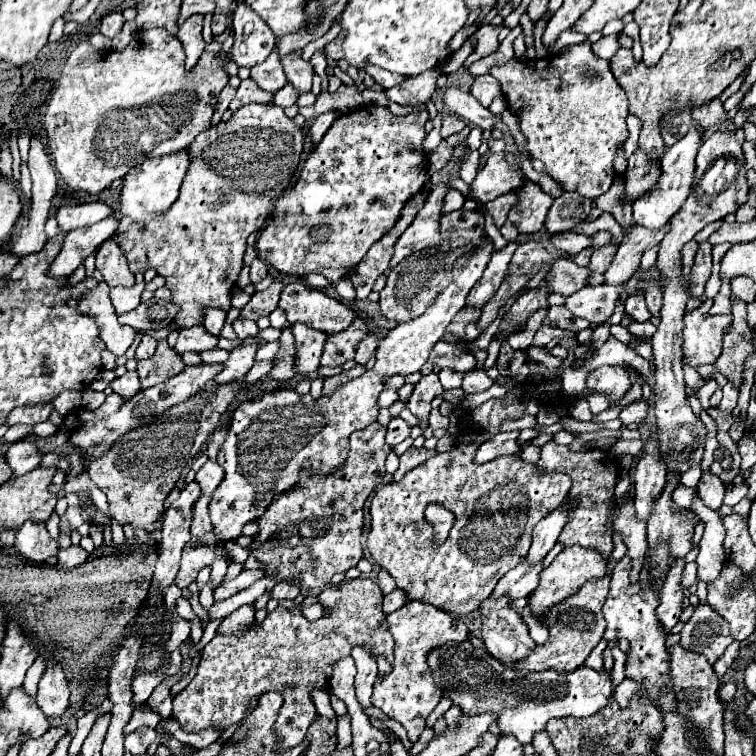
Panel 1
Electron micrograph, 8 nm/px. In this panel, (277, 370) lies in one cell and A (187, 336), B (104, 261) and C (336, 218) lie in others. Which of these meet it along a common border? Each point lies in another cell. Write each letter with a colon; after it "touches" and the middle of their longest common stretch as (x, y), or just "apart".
A: apart
B: apart
C: apart

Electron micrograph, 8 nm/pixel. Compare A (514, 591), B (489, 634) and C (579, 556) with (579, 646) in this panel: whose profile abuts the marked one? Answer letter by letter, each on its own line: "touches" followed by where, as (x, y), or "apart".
A: apart
B: touches (527, 656)
C: touches (571, 596)

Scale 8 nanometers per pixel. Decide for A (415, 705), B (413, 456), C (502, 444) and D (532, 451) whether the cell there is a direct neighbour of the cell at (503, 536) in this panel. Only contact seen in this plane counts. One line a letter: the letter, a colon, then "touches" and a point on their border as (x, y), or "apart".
A: touches (431, 605)
B: touches (414, 468)
C: touches (492, 459)
D: touches (525, 461)

